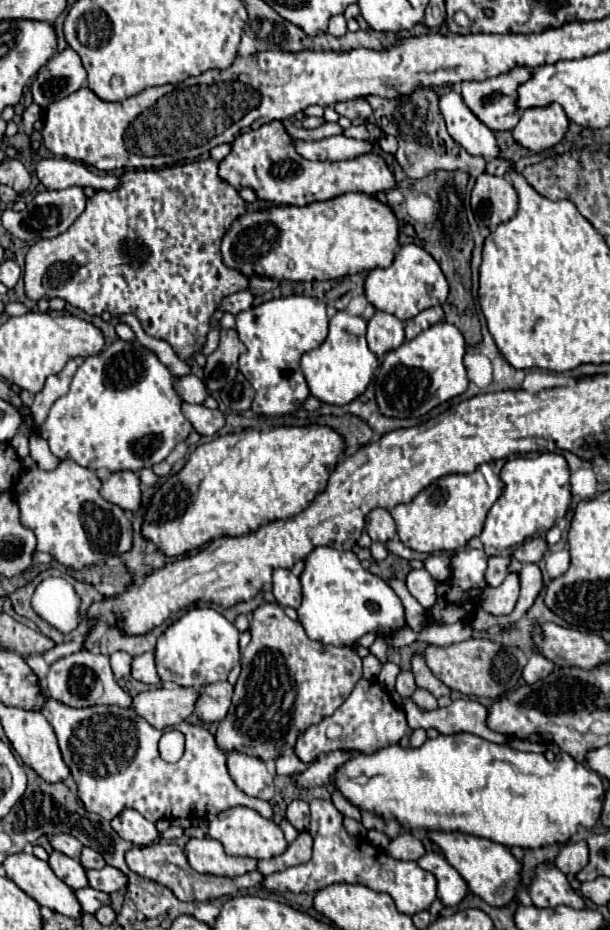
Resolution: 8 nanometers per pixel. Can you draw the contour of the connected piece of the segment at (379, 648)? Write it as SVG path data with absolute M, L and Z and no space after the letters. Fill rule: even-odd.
M376 638L374 644L372 644L368 650L370 650L382 664L388 660L388 646L386 646L386 642L384 642L382 638Z

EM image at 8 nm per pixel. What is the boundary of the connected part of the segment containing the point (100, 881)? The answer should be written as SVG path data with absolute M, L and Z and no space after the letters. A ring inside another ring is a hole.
M104 866L102 870L88 870L88 882L96 890L106 890L108 894L128 886L126 874L114 866Z

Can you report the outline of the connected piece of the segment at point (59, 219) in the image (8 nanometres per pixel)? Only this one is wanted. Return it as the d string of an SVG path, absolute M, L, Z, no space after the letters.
M72 186L72 188L66 188L66 190L44 190L44 192L38 192L32 202L28 202L26 210L24 212L14 212L12 208L4 210L2 214L2 226L16 238L28 242L28 240L42 240L42 238L54 238L62 232L66 232L72 222L82 214L84 210L84 204L86 204L86 196L82 192L80 186Z

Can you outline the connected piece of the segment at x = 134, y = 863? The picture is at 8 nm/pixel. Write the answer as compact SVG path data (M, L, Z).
M154 842L154 844L144 846L144 848L132 848L132 850L126 852L126 864L128 864L128 868L132 872L136 872L136 874L140 874L144 878L150 878L150 880L170 888L174 892L174 896L184 900L184 902L216 900L216 898L234 894L240 888L256 886L256 884L260 884L264 880L264 876L260 872L250 872L250 874L244 874L242 878L218 878L218 876L212 876L212 874L198 874L194 868L190 868L186 852L178 844Z

